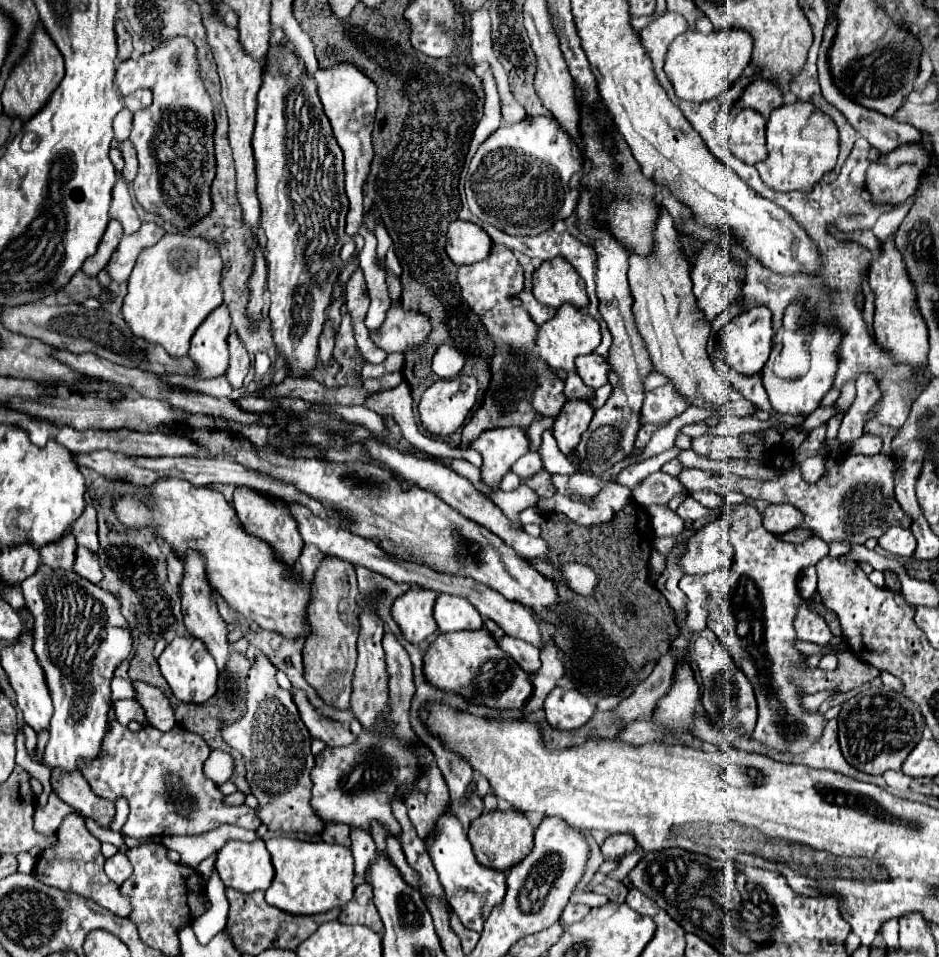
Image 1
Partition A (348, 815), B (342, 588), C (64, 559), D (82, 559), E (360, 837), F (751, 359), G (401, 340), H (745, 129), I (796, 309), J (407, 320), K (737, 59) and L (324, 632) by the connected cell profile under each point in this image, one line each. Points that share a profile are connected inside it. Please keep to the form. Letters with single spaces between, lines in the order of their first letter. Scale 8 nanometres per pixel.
A
B L
C
D
E
F
G J
H
I
K

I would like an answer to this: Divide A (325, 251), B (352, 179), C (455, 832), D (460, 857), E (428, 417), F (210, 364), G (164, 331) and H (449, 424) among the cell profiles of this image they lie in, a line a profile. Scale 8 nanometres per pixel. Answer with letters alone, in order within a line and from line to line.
A
B
C D
E H
F
G

